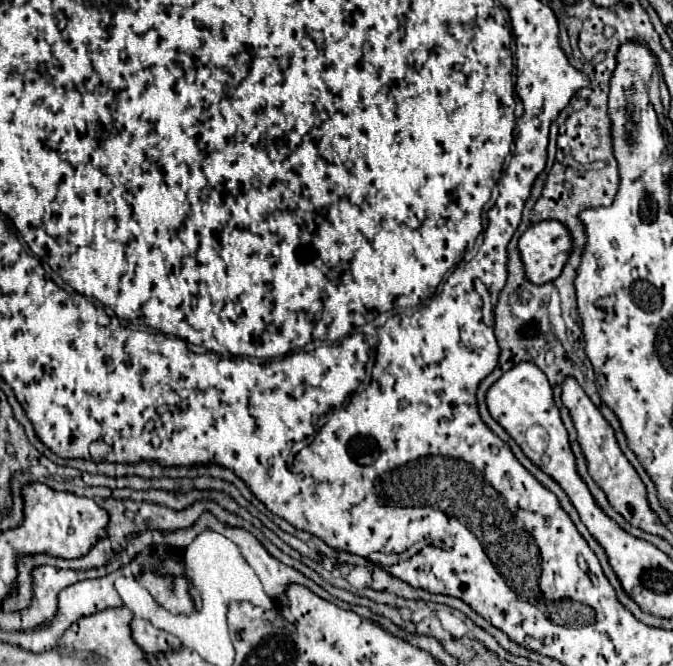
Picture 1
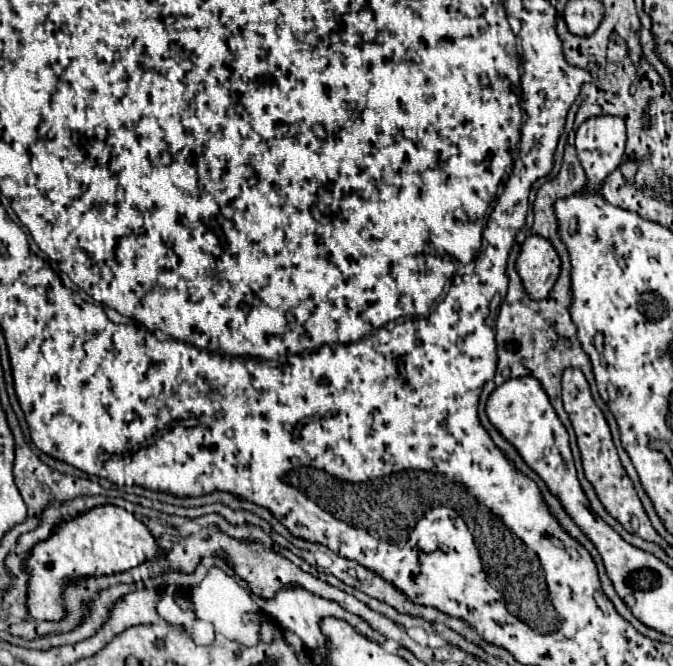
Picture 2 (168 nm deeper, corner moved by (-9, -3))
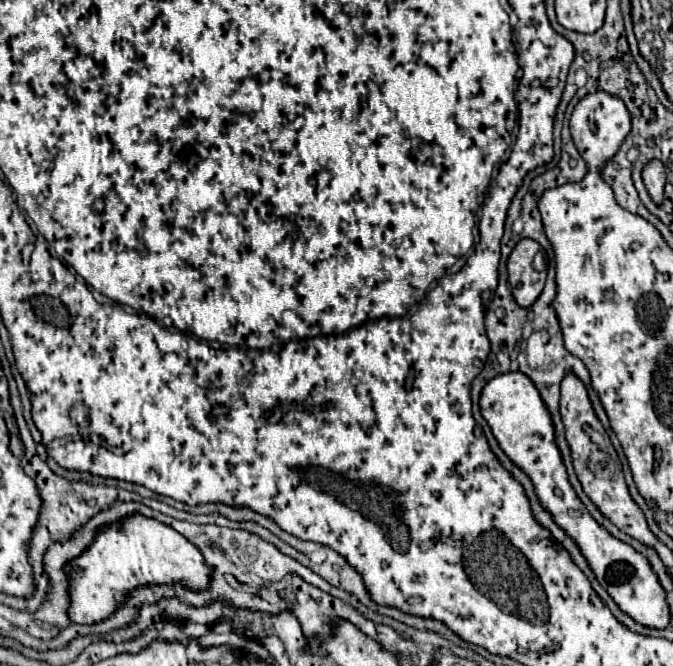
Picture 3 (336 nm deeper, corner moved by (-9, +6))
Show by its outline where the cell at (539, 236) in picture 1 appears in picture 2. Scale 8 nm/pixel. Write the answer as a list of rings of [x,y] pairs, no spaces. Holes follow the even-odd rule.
[[[528,235],[516,261],[524,289],[532,299],[544,299],[560,275],[560,259],[550,241],[540,235]]]

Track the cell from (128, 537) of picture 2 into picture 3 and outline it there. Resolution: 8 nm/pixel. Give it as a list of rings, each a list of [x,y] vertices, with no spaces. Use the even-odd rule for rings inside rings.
[[[140,514],[124,518],[112,528],[102,528],[94,544],[82,556],[78,556],[72,564],[76,564],[76,568],[68,572],[70,574],[70,620],[76,624],[96,624],[96,622],[108,620],[126,602],[126,598],[140,586],[180,584],[200,592],[210,588],[210,580],[214,574],[214,568],[206,564],[206,560],[202,558],[202,552],[192,542],[188,542],[180,532],[176,532],[174,528],[158,520],[144,518]]]

